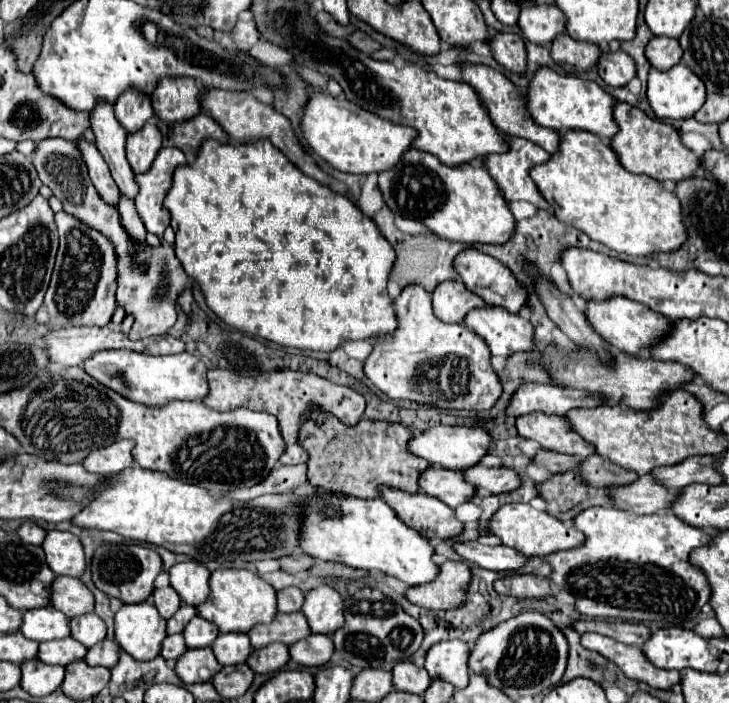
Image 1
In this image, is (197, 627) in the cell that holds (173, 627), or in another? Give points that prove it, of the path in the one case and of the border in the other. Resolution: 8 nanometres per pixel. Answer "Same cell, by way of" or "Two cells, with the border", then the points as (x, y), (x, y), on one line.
Two cells, with the border (182, 633), (186, 624), (197, 615)

